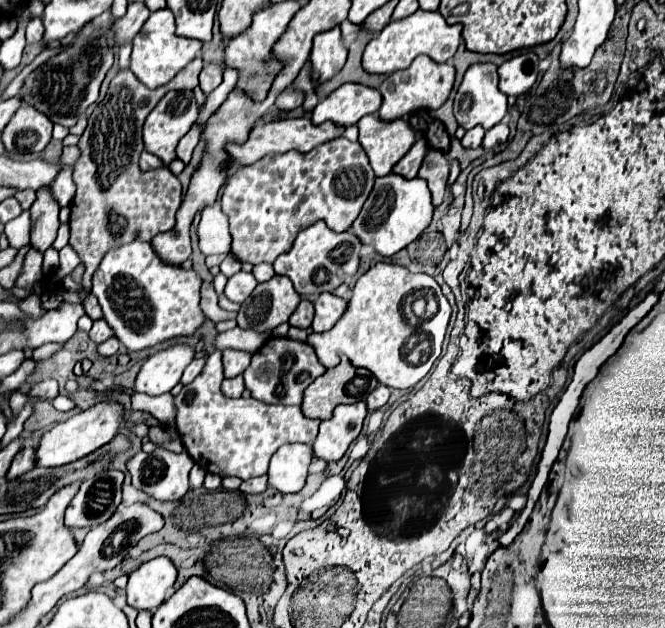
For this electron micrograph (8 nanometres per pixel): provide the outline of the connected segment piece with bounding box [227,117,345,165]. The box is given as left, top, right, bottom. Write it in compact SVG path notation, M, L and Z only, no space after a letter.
M309 117L283 119L283 121L273 121L273 123L257 123L251 129L249 139L247 139L245 145L227 145L227 151L229 151L231 159L239 161L241 165L251 165L251 163L259 161L261 157L265 157L267 153L285 153L285 151L291 151L291 149L307 153L307 151L315 149L321 143L327 143L327 141L333 141L333 139L341 137L343 131L345 131L345 127L343 125L335 125L333 121L325 121L321 125L313 125Z

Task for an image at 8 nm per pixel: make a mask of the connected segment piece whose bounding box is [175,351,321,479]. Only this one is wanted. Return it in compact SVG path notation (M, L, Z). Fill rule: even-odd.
M221 351L209 355L203 371L195 381L185 385L175 397L177 429L187 453L207 473L221 477L251 479L267 473L269 459L285 443L313 443L321 419L305 417L301 407L265 405L253 397L232 399L221 391L223 383Z

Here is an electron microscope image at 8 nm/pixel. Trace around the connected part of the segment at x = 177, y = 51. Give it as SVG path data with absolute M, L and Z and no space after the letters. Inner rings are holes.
M167 7L165 9L157 9L157 11L153 11L149 15L149 19L143 25L143 29L137 33L137 37L133 41L131 71L147 87L153 87L155 89L159 85L169 83L187 63L191 63L199 55L201 47L203 47L201 41L179 37L175 33L175 17L173 17L173 13Z

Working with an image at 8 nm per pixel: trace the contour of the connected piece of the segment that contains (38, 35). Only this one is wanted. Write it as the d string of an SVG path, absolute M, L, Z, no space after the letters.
M35 17L27 25L27 43L39 43L41 39L43 39L43 23L39 17Z

